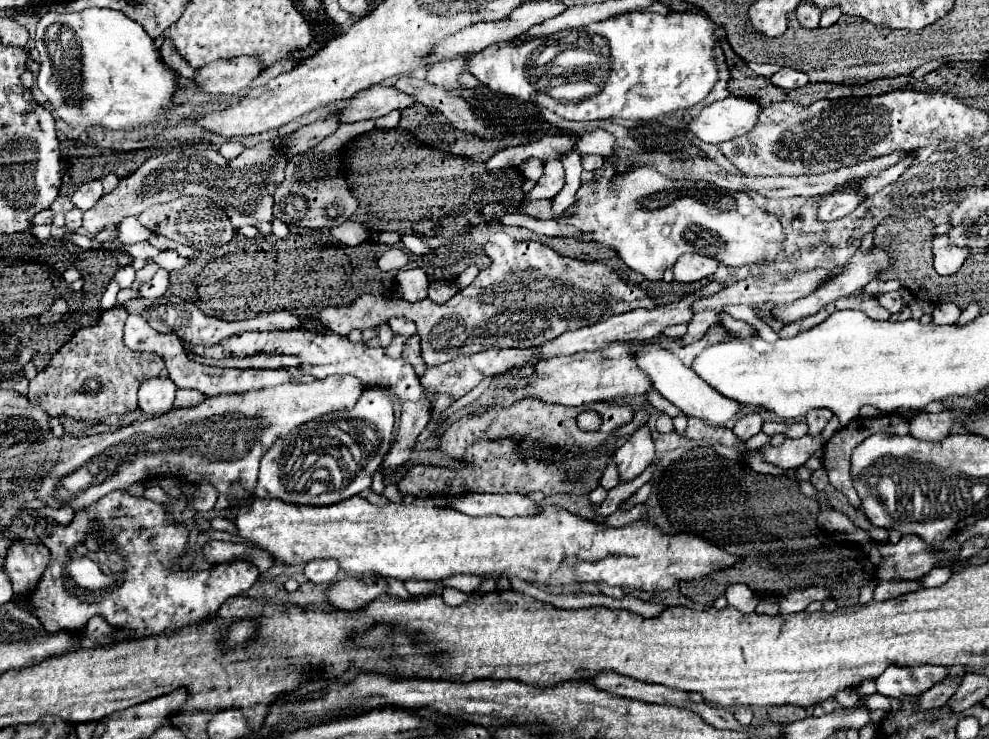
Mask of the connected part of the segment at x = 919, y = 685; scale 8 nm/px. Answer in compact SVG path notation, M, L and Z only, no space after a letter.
M889 665L877 679L877 693L889 699L901 699L905 695L919 695L931 689L935 683L947 677L945 667L937 665L917 665L917 667L897 667Z

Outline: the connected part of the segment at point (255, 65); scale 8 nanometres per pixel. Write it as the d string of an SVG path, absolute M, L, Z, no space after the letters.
M235 57L233 61L213 61L201 67L193 79L211 95L233 95L249 87L261 71L261 61L257 61L257 57Z

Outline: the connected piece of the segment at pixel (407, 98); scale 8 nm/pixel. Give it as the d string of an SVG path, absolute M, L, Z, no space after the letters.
M375 85L363 93L359 93L351 105L341 109L341 121L353 123L361 119L379 119L393 109L407 109L413 103L417 103L415 95L407 95L395 87L387 85Z

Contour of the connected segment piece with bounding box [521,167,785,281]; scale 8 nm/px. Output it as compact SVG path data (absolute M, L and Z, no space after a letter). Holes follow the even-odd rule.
M637 167L633 171L623 173L615 187L609 183L609 179L601 179L597 183L581 185L577 191L579 207L573 217L565 215L551 215L551 201L537 201L523 207L521 213L537 217L537 219L557 219L563 225L573 225L583 233L583 241L597 241L605 247L613 247L619 257L625 261L627 267L633 271L645 275L651 281L657 281L663 277L663 271L673 267L679 255L683 253L699 253L705 257L713 257L715 261L727 265L727 267L743 267L743 265L771 265L777 263L783 255L783 243L785 243L785 231L781 227L781 221L775 217L775 213L763 211L755 205L755 201L743 193L743 191L727 191L711 183L693 183L693 181L673 181L665 175L657 173L649 167ZM651 203L667 203L661 207L651 209Z

